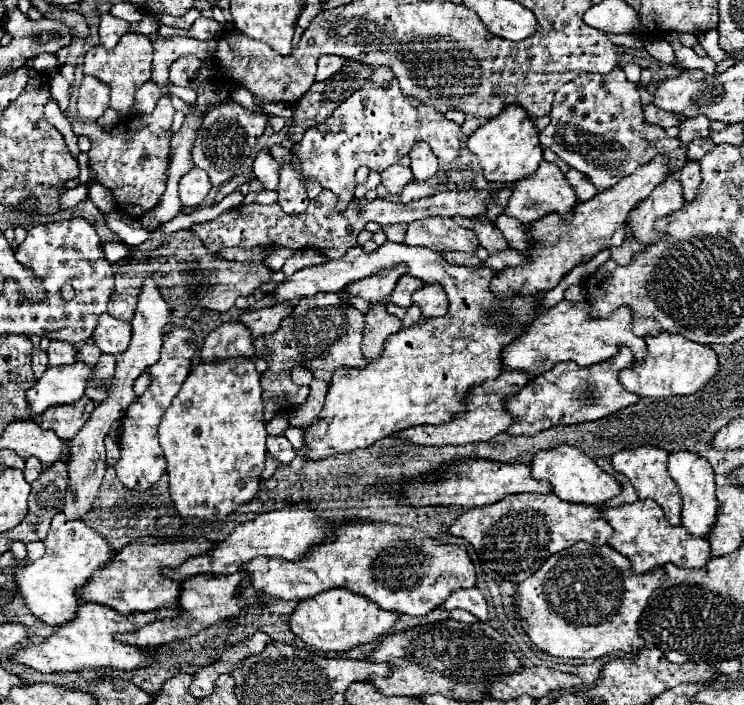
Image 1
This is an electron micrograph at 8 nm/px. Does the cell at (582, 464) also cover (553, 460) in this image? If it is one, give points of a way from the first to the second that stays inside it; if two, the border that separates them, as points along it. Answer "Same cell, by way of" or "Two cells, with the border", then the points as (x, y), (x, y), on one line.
Same cell, by way of (568, 466)

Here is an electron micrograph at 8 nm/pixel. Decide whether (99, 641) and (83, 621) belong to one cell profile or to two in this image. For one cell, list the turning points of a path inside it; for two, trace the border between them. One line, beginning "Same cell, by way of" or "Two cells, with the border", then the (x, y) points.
Same cell, by way of (91, 631)

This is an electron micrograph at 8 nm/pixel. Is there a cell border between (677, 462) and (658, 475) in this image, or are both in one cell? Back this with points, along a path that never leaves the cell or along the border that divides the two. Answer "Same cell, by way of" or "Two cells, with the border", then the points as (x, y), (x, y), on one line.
Two cells, with the border (669, 452), (667, 468), (669, 474), (672, 476), (672, 479), (674, 479), (674, 481), (678, 484), (679, 492), (682, 496), (681, 524)

